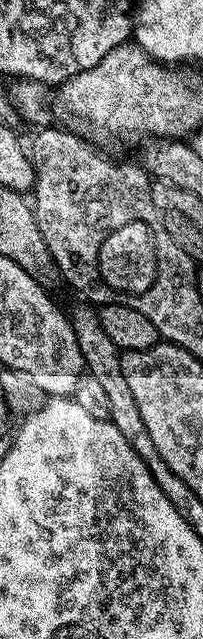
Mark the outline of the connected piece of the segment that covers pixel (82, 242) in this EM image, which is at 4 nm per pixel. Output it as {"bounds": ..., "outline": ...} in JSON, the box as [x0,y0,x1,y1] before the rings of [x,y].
{"bounds":[30,127,158,305],"outline":[[[44,127],[30,144],[32,169],[36,172],[34,194],[34,212],[36,222],[42,231],[42,239],[46,239],[46,247],[56,260],[56,268],[78,292],[92,303],[110,305],[117,300],[118,293],[100,279],[99,248],[106,237],[128,221],[143,219],[149,223],[157,220],[158,214],[152,206],[153,182],[139,164],[119,165],[100,153],[95,153],[86,145],[81,136],[67,128],[52,129]]]}

